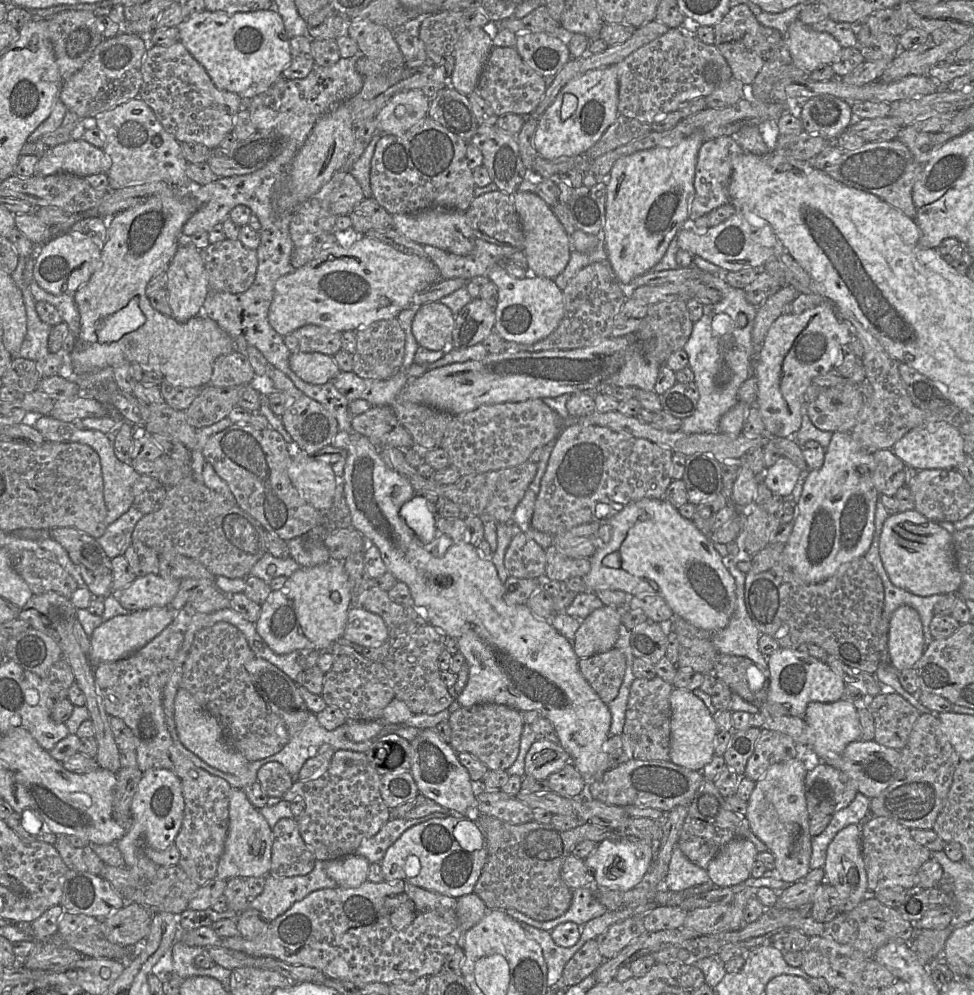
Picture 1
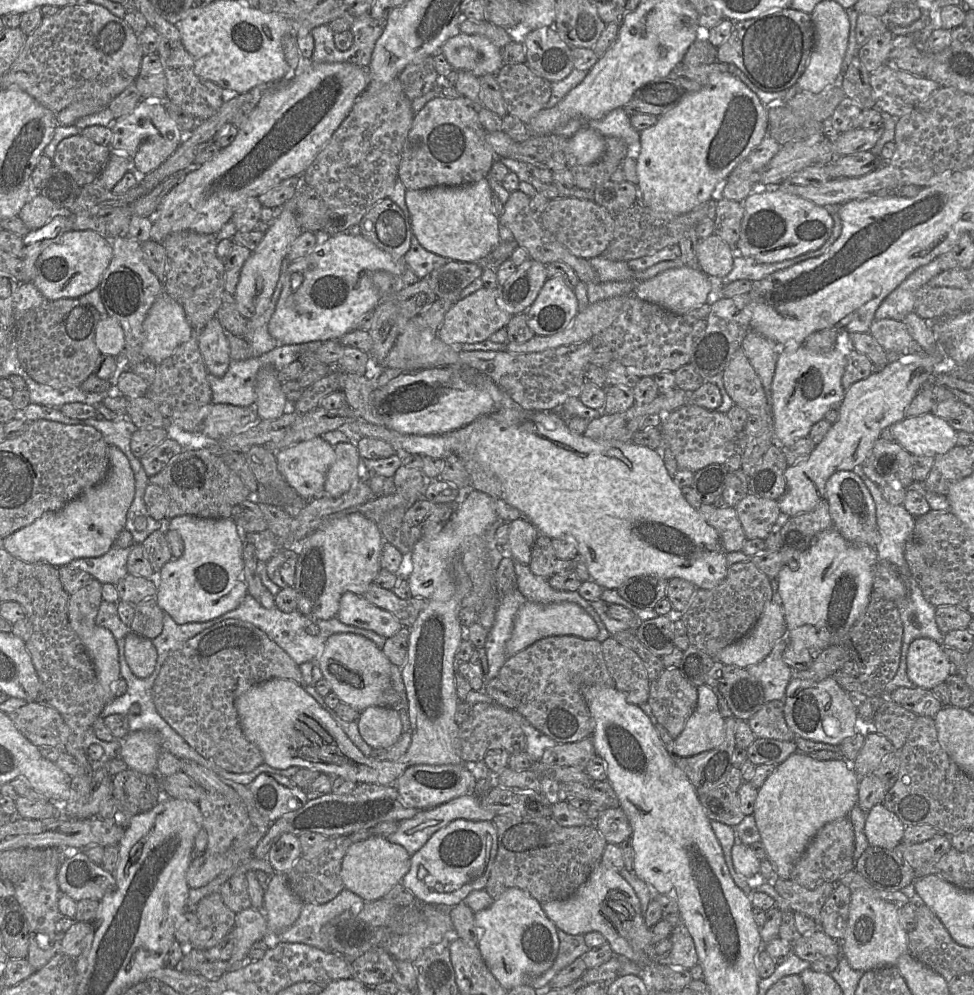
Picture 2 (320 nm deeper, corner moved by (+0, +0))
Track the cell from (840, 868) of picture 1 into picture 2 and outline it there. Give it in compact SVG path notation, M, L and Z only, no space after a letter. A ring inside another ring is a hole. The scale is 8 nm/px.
M853 890L851 893L848 924L841 944L840 956L846 957L853 969L866 972L876 968L895 966L898 958L904 953L909 953L908 932L901 925L899 909L892 903L876 897L870 890Z

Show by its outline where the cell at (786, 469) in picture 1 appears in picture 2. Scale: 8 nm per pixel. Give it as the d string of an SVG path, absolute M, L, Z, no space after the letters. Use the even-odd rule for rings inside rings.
M938 342L935 350L925 352L923 350L909 355L900 356L899 360L893 361L878 372L872 372L867 378L852 384L847 390L840 403L838 419L832 423L824 438L810 455L803 461L788 466L785 471L786 492L777 500L781 512L790 517L812 511L821 501L826 499L826 482L829 477L841 470L853 470L861 466L866 460L874 444L880 438L882 430L901 421L906 414L911 401L919 392L923 383L934 374L934 367L946 357L946 350Z

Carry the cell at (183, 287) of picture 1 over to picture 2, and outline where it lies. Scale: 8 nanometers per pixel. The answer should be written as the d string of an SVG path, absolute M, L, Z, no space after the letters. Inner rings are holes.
M216 317L199 331L198 343L208 372L216 377L224 376L232 359L225 329Z

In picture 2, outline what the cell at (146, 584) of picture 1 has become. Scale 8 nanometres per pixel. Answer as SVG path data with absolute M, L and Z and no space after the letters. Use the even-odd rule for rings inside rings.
M191 515L167 520L166 530L174 530L183 540L184 551L179 558L172 558L159 571L155 600L164 613L177 624L205 622L234 610L247 595L242 550L244 535L232 518L202 518Z

